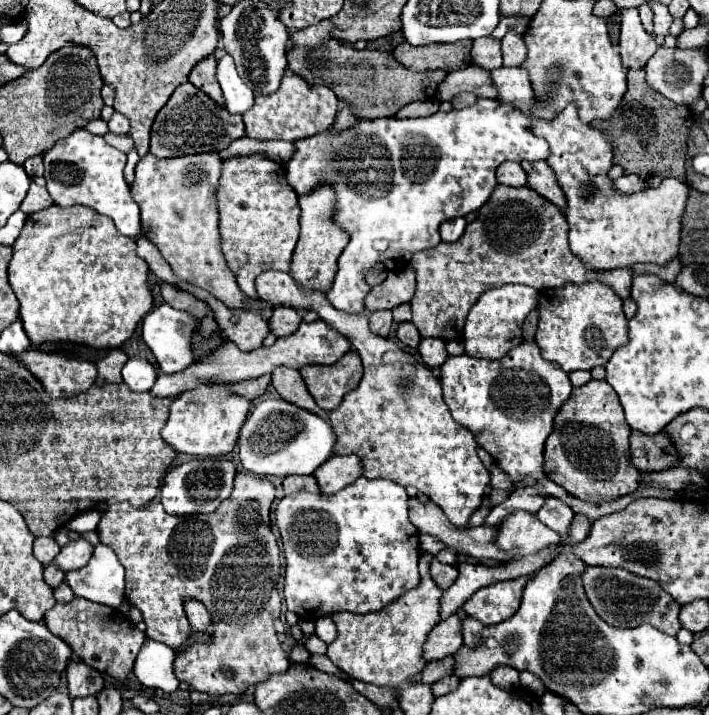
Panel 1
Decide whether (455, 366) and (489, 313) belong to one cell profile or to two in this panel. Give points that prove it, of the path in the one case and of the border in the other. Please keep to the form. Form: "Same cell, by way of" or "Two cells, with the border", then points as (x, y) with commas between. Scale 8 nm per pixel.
Two cells, with the border (465, 354), (471, 358), (498, 360), (505, 357), (514, 347), (523, 342)

